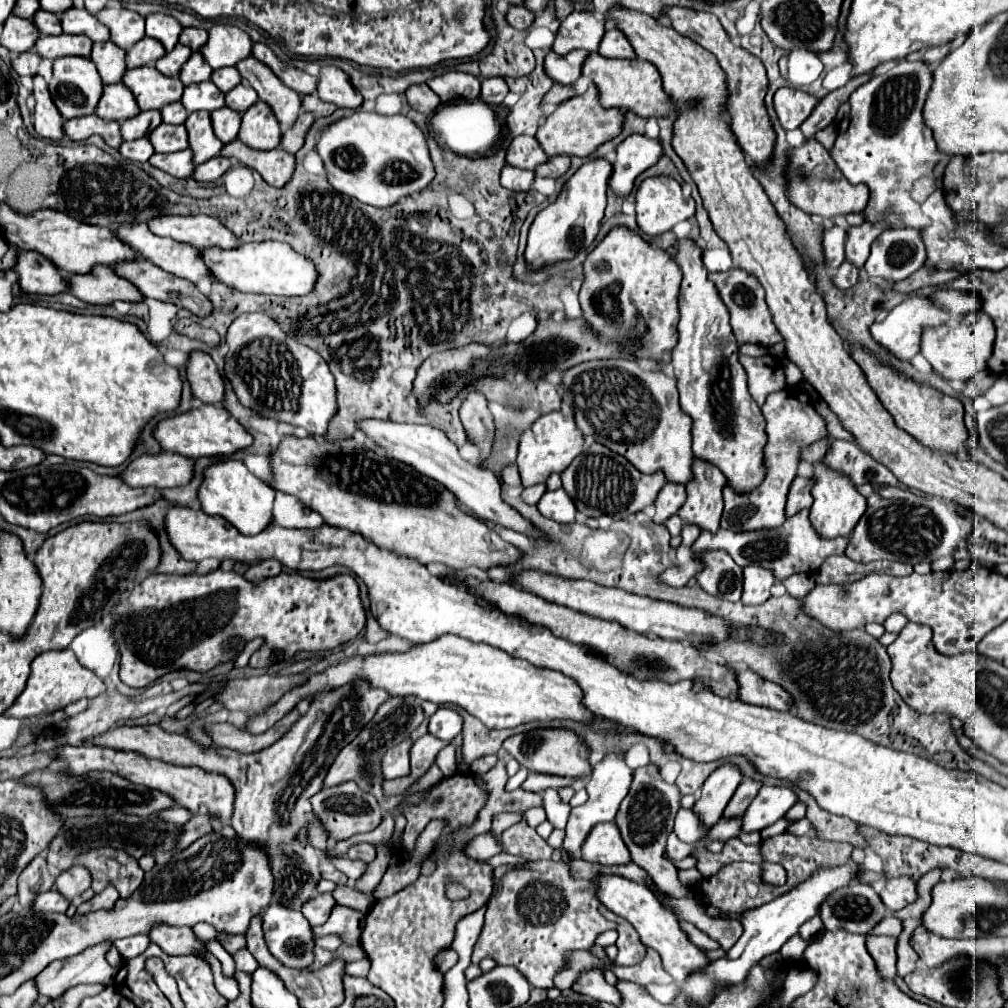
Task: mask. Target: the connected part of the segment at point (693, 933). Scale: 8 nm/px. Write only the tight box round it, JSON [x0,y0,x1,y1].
[680,919,720,949]

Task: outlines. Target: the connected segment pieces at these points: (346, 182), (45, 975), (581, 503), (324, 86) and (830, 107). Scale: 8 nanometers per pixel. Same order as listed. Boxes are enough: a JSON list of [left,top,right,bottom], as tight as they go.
[[316,111,434,207],[34,941,116,999],[560,443,666,519],[316,65,362,109],[800,71,874,139]]

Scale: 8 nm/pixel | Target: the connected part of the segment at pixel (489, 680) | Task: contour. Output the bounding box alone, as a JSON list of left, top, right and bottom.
[244,635,604,733]

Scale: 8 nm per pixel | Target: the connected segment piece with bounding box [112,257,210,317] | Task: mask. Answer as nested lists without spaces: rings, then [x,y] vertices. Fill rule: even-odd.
[[[138,257],[132,261],[120,261],[112,267],[120,277],[128,279],[144,297],[174,303],[200,317],[206,317],[206,313],[210,313],[210,301],[194,287],[192,281],[170,275],[146,259]]]

